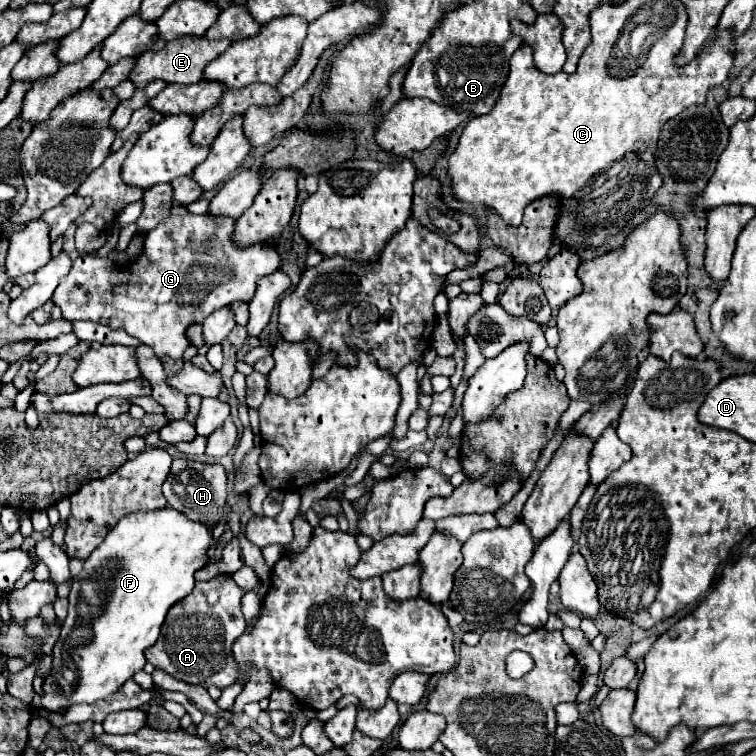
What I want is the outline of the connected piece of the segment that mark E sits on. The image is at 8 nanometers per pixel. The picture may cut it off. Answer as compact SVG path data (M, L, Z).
M177 38L173 42L167 42L163 50L159 52L147 52L145 56L139 56L129 80L135 84L135 88L143 90L153 80L163 80L167 84L197 84L201 80L203 68L215 60L231 42L229 40L205 40L205 38Z

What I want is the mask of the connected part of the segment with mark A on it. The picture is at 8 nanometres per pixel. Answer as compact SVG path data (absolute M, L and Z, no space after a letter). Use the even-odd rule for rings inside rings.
M229 576L197 582L189 596L171 606L159 640L147 650L147 662L189 684L201 684L203 688L231 686L237 678L231 646L245 632L245 618L241 612L243 594L245 592Z

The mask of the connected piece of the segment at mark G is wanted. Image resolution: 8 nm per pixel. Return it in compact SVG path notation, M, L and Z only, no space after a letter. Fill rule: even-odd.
M173 206L171 216L155 230L145 234L143 254L135 262L113 268L109 258L99 258L93 254L79 256L73 262L71 272L55 290L53 302L61 308L65 320L91 320L97 324L105 324L111 330L125 330L141 344L151 346L157 358L183 358L183 352L191 346L191 342L185 338L185 330L191 324L203 324L203 320L211 312L225 308L237 300L249 302L255 294L257 280L279 268L279 254L273 246L255 244L251 248L237 248L231 244L231 234L231 218L211 220L209 216L189 214L185 206Z

